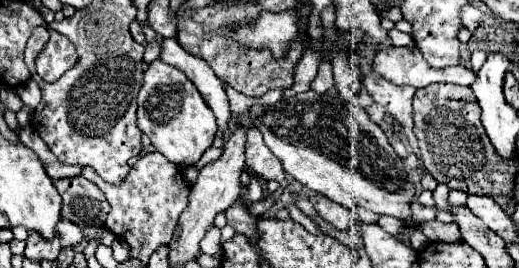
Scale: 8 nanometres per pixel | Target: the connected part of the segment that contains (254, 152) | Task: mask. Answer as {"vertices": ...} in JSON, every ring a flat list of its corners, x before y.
{"vertices":[[257,129,247,131,247,167,265,181,277,181,282,188,287,187,285,171,281,161,267,149,263,137]]}

